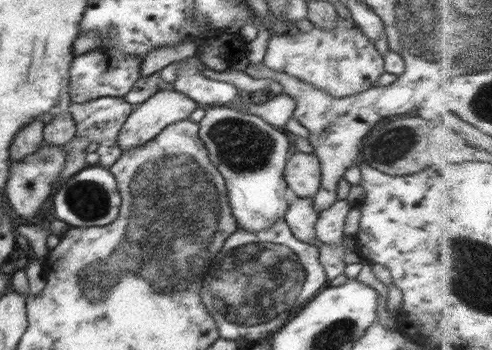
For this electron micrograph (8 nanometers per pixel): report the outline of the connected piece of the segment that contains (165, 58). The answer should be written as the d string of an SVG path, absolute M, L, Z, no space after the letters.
M192 43L178 45L178 47L155 47L147 53L141 63L141 81L160 72L174 62L180 62L196 56L196 54L197 47Z

